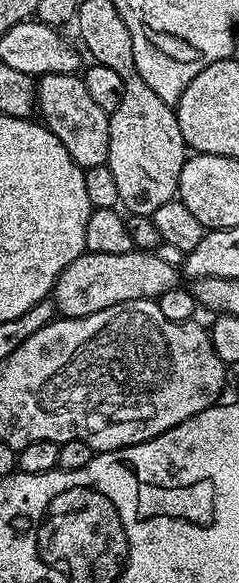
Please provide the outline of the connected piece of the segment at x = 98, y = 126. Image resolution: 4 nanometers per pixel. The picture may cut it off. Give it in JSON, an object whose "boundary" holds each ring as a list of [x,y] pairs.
{"boundary":[[[44,73],[36,82],[36,86],[36,112],[43,124],[53,132],[55,139],[59,139],[63,147],[67,147],[67,155],[71,155],[71,159],[75,159],[77,166],[83,170],[106,164],[109,159],[109,114],[91,100],[84,76],[77,73]]]}

